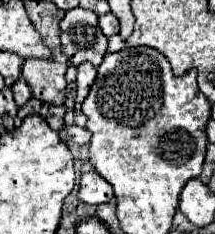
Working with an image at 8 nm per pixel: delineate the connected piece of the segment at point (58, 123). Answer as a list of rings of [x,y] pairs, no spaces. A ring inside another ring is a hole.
[[[50,105],[50,107],[48,107],[46,121],[48,121],[48,125],[50,125],[54,131],[60,131],[60,129],[64,127],[64,113],[66,113],[66,107],[64,107],[64,105],[60,105],[60,107]]]

